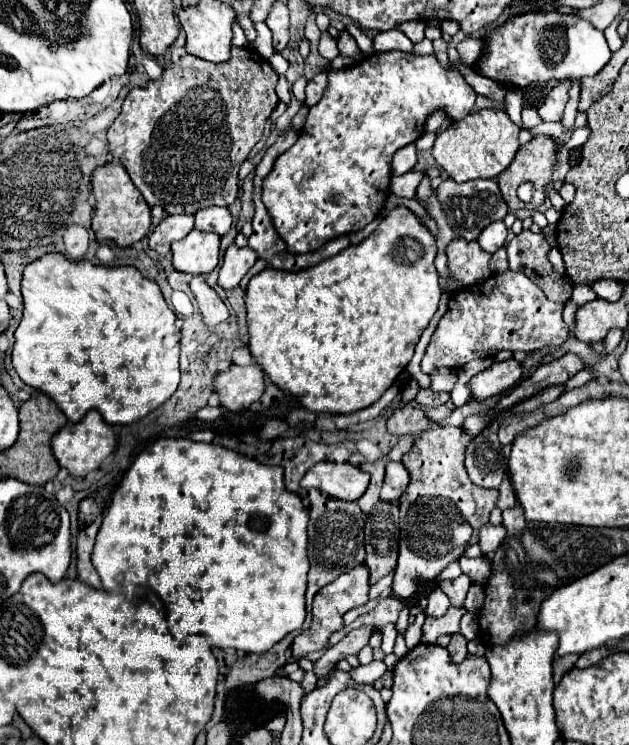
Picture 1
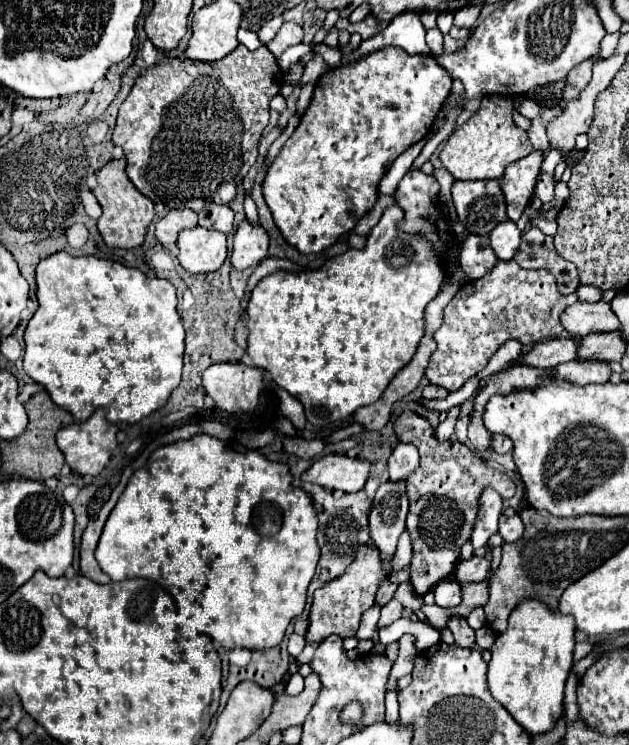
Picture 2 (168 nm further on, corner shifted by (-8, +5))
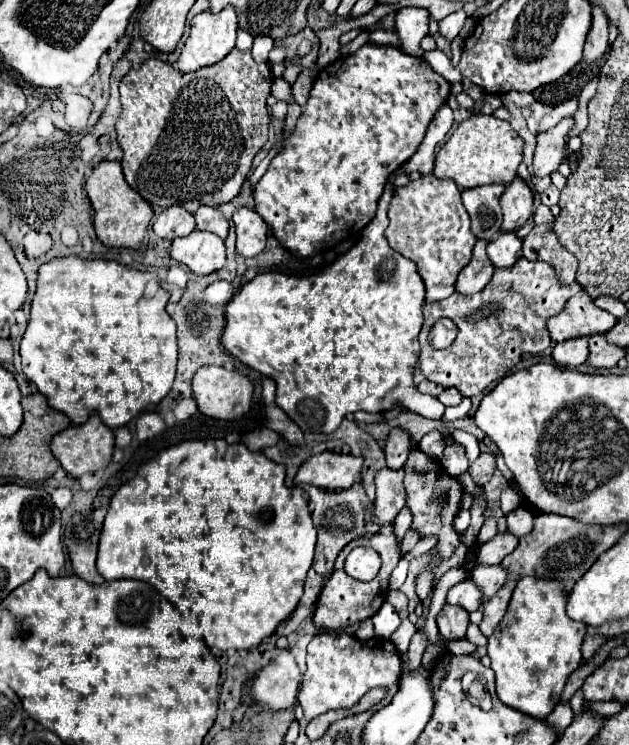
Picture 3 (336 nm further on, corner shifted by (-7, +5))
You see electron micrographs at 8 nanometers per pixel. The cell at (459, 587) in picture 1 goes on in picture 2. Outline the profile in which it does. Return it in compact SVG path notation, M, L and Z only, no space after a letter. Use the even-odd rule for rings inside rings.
M469 558L469 560L461 560L457 570L455 570L455 580L459 584L467 584L467 582L481 582L489 576L491 572L491 560L487 558Z

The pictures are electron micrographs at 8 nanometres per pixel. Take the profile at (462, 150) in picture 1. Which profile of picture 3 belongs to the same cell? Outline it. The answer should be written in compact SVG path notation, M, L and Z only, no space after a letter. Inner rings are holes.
M476 114L460 122L454 134L444 142L436 156L434 174L438 178L450 178L460 188L476 188L482 184L510 184L516 178L516 170L522 164L524 140L514 132L510 122L496 118L494 114Z

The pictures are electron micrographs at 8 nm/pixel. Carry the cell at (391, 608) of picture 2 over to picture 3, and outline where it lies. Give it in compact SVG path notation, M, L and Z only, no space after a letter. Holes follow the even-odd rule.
M388 592L388 600L390 604L396 608L396 612L400 614L400 618L408 618L408 610L406 610L406 596L402 592Z

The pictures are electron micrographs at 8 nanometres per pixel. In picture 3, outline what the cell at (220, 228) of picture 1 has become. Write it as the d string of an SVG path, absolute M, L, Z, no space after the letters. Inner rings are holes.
M200 206L194 216L196 216L196 228L198 230L214 232L220 238L226 238L226 234L228 234L228 220L226 220L226 216L218 208Z

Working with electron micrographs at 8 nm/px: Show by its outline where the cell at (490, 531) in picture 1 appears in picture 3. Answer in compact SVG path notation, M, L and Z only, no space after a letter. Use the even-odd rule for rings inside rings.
M516 508L514 512L506 514L506 522L508 522L508 532L514 534L516 538L522 538L526 534L530 534L532 530L532 520L534 520L534 514L526 508Z

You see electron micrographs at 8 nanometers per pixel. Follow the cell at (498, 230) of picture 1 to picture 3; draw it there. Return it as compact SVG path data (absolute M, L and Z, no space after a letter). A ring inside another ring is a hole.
M500 232L488 242L486 250L496 268L508 268L514 266L518 258L522 258L522 240L516 236L516 232Z

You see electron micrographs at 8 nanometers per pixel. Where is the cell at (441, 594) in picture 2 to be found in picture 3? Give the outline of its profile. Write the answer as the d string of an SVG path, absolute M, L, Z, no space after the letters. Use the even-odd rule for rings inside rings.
M464 580L464 582L456 584L456 586L452 586L448 590L448 594L446 594L448 604L462 606L468 612L474 612L474 610L480 608L480 598L482 598L482 592L470 580Z

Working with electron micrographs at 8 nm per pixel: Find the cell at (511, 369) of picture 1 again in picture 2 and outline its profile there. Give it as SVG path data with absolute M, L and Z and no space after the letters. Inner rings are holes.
M547 340L537 344L529 354L521 358L521 364L535 366L535 368L555 368L561 362L575 360L577 354L577 340Z

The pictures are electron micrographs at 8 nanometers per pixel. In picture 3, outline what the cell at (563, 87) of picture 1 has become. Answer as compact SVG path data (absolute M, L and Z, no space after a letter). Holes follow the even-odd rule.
M592 8L592 28L584 46L584 60L598 60L608 48L608 18L600 8Z

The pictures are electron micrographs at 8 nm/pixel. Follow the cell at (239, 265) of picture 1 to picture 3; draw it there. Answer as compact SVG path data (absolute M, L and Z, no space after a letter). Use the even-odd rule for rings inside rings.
M240 208L232 216L236 224L236 254L244 258L254 258L258 256L268 238L268 226L266 222L258 216L256 210L250 208Z

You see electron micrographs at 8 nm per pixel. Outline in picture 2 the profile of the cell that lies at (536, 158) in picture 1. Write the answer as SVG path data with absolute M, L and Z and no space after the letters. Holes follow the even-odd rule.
M533 150L529 156L509 164L503 174L501 186L503 186L505 204L507 204L507 216L513 222L521 218L523 210L527 208L533 196L535 182L541 172L541 160L543 160L543 152Z

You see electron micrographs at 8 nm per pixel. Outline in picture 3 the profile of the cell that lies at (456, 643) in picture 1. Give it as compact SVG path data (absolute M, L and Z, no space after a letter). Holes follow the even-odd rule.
M446 604L442 612L438 614L438 630L444 640L460 640L466 636L468 628L468 612L462 610L460 606L450 606Z

